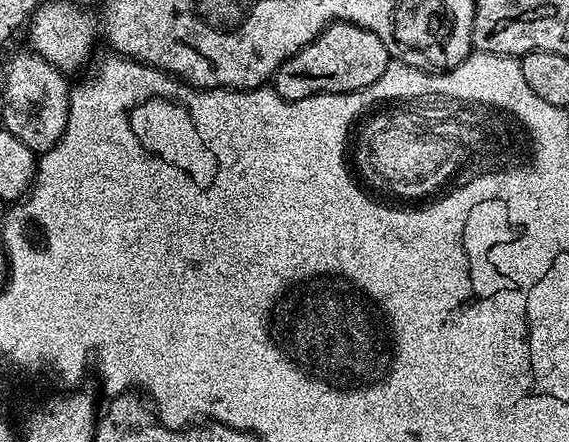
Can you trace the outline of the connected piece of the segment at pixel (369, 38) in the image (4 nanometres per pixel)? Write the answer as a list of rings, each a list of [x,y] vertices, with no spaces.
[[[329,24],[302,50],[282,62],[274,77],[276,93],[287,100],[301,100],[323,92],[357,92],[382,78],[390,57],[382,38],[357,24]]]

